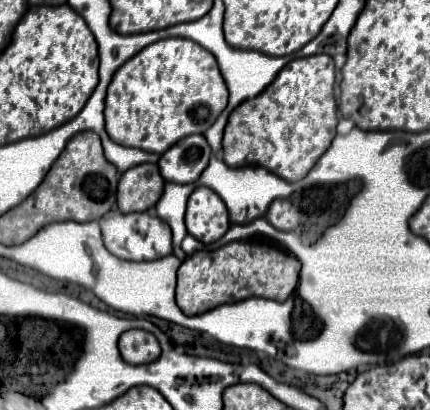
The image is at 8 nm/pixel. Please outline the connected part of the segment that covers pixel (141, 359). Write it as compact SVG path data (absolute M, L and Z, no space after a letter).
M127 330L119 338L119 350L125 362L129 364L149 364L159 358L161 348L157 338L145 330Z

